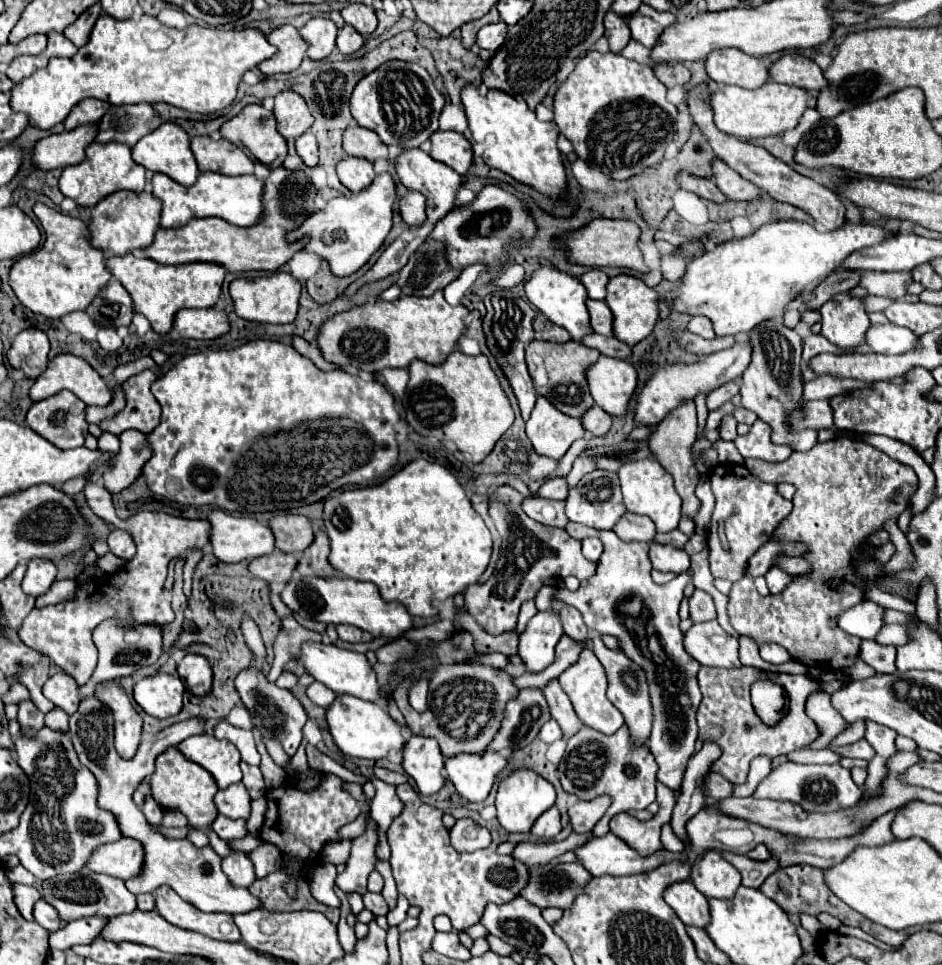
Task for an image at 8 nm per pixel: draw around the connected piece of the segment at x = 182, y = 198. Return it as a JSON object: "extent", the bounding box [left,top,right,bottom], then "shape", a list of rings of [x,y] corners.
{"extent":[151,172,265,228],"shape":[[[201,172],[197,182],[189,188],[173,182],[165,174],[155,174],[151,182],[153,182],[153,196],[157,196],[163,202],[161,228],[177,228],[189,222],[191,218],[209,218],[209,216],[223,218],[225,222],[239,228],[249,228],[255,226],[263,216],[261,196],[265,182],[257,180],[255,176],[231,178],[217,172]]]}

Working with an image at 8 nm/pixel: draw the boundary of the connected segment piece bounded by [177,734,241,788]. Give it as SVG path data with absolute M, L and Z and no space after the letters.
M211 734L191 736L177 746L185 758L203 766L217 782L219 788L241 782L241 756L229 740L217 740Z

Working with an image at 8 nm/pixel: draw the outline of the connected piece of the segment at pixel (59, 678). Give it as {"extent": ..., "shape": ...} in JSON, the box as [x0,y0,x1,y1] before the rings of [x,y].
{"extent":[43,672,81,714],"shape":[[[65,672],[53,674],[53,676],[45,682],[45,686],[43,686],[43,694],[45,694],[55,706],[59,706],[61,710],[65,710],[67,714],[75,714],[77,708],[79,708],[81,698],[79,698],[79,692],[77,692],[77,690],[79,690],[77,682],[75,682],[69,674],[65,674]]]}

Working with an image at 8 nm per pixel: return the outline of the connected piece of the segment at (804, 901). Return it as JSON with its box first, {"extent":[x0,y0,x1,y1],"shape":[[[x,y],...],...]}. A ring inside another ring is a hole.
{"extent":[759,866,921,946],"shape":[[[813,866],[779,868],[777,872],[773,872],[773,874],[761,884],[759,890],[761,890],[765,896],[769,896],[771,900],[775,900],[781,908],[785,908],[789,916],[797,916],[797,914],[801,914],[801,912],[811,914],[811,916],[817,916],[817,914],[821,914],[821,912],[827,912],[827,914],[839,918],[845,926],[857,926],[857,928],[861,928],[863,932],[869,932],[871,936],[887,942],[887,944],[893,944],[893,946],[901,946],[901,944],[907,940],[907,936],[911,936],[913,932],[921,930],[919,926],[913,926],[913,928],[905,928],[905,930],[895,932],[895,930],[889,930],[889,928],[885,928],[885,926],[877,926],[877,924],[869,922],[869,918],[865,918],[863,914],[857,914],[857,912],[849,910],[849,906],[845,906],[845,902],[841,902],[841,900],[825,886],[825,882],[823,882],[823,872],[821,872],[819,868],[813,868]]]}

